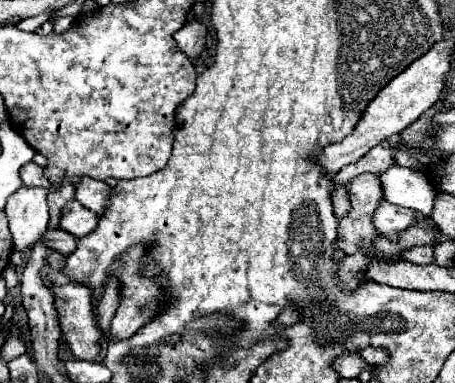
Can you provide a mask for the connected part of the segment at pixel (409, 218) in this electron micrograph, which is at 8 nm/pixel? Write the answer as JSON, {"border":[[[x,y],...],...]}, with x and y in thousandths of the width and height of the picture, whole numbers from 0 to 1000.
{"border":[[[840,522],[831,548],[822,554],[822,590],[826,590],[831,606],[840,606],[844,616],[857,616],[862,627],[870,621],[870,611],[879,601],[892,601],[901,585],[910,585],[919,572],[932,569],[941,580],[947,574],[947,582],[952,582],[949,572],[923,559],[923,554],[910,554],[901,543],[844,533],[844,527],[848,522]]]}

